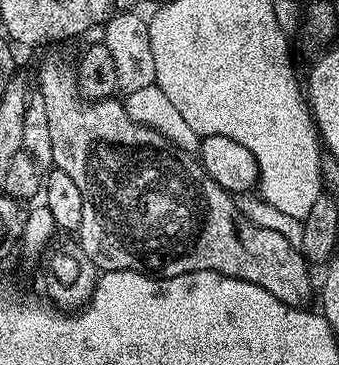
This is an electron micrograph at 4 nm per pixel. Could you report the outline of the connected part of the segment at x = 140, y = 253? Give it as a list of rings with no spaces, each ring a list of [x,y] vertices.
[[[63,57],[45,58],[39,65],[39,85],[43,89],[47,89],[47,93],[44,92],[42,98],[45,103],[45,116],[49,119],[49,140],[53,143],[51,165],[65,171],[65,175],[70,175],[73,183],[77,183],[77,187],[81,190],[81,223],[77,230],[77,240],[85,251],[85,255],[89,255],[89,259],[93,259],[96,269],[100,271],[133,271],[156,277],[176,277],[197,271],[213,271],[226,277],[248,281],[257,287],[265,287],[265,291],[269,291],[269,295],[273,295],[273,299],[281,299],[281,303],[286,305],[303,307],[308,304],[307,300],[310,297],[312,300],[313,281],[311,285],[310,273],[312,270],[309,268],[309,263],[304,260],[303,254],[289,243],[284,235],[279,235],[276,231],[269,231],[268,228],[254,226],[249,219],[244,217],[242,208],[239,205],[235,206],[236,198],[232,194],[226,193],[221,187],[217,187],[217,183],[213,183],[213,179],[209,179],[203,166],[193,160],[192,154],[177,148],[169,138],[160,135],[156,129],[150,129],[129,119],[122,100],[84,101],[76,92],[75,71],[70,60],[67,62]]]

